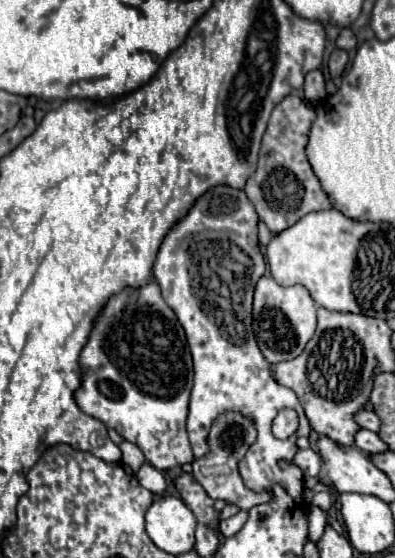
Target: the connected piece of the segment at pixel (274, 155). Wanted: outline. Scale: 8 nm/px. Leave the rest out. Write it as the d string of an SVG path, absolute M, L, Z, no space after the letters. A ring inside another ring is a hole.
M289 94L283 102L279 102L269 118L269 126L263 134L259 166L255 174L245 184L245 194L253 202L259 218L269 226L273 234L289 228L297 222L297 218L315 212L315 210L331 210L333 204L325 190L321 188L307 156L305 146L309 142L309 128L315 120L315 108L305 104L297 94ZM297 180L303 186L303 196L297 204Z

